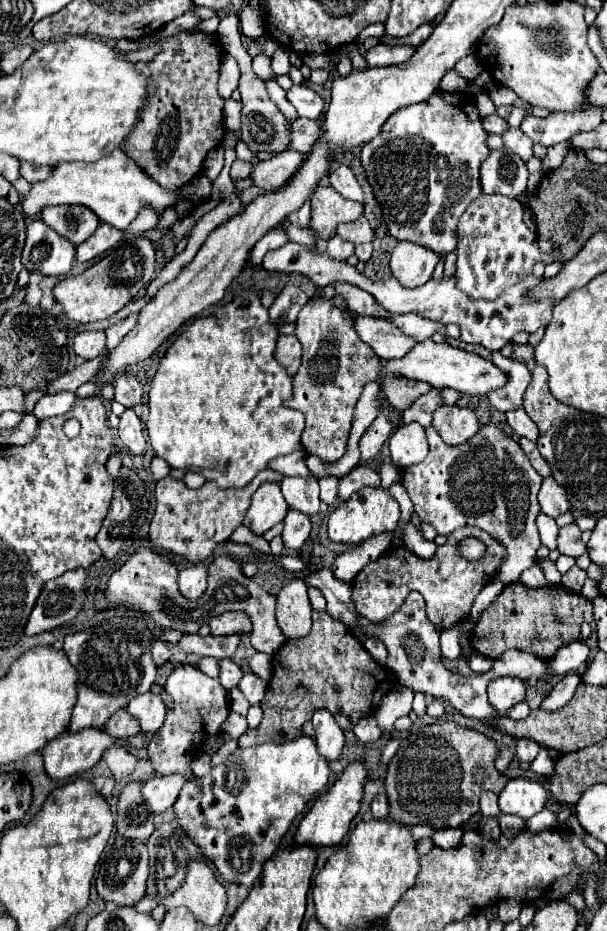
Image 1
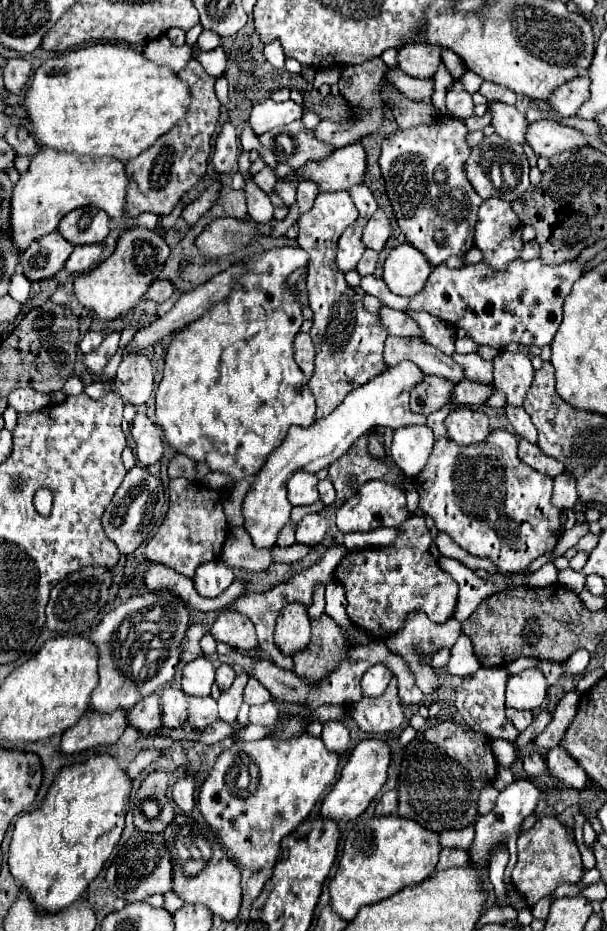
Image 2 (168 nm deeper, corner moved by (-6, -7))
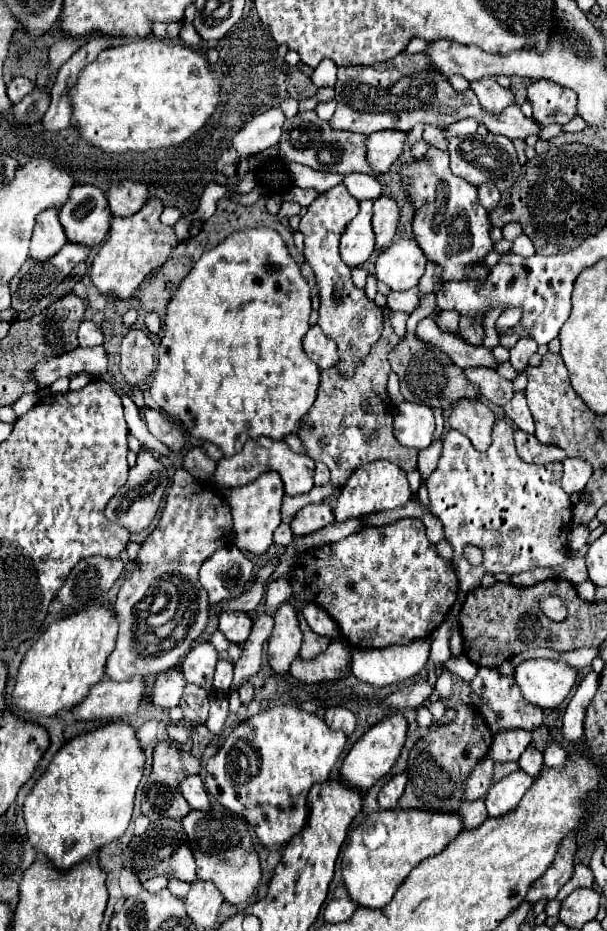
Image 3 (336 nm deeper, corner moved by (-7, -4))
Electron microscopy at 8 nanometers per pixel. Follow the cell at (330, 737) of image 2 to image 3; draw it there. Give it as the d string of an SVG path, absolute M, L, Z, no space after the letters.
M330 707L326 711L326 717L324 717L326 725L332 729L332 731L342 731L346 735L350 735L356 727L356 717L352 711L344 709L344 707Z

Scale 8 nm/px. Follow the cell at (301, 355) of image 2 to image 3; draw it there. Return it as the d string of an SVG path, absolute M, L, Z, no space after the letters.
M318 325L310 327L308 333L302 339L304 345L304 353L320 367L320 369L328 369L332 365L336 365L336 343L330 341L322 329Z

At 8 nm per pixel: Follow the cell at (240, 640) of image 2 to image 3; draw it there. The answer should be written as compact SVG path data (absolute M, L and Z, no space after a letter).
M224 611L218 617L218 629L226 635L228 641L242 645L252 629L252 619L244 611Z

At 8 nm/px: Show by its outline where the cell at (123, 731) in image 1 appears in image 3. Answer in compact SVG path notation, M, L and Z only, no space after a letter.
M170 669L162 675L158 675L154 681L154 687L152 687L152 695L150 695L152 705L160 707L160 709L174 709L180 703L184 685L186 685L186 681L184 681L182 673L176 669Z

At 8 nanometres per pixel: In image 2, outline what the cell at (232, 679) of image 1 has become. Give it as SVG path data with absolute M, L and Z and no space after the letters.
M221 664L221 666L217 668L217 676L215 676L215 682L219 684L219 688L221 688L221 690L227 690L227 688L233 684L233 680L235 680L233 668L231 668L229 664Z

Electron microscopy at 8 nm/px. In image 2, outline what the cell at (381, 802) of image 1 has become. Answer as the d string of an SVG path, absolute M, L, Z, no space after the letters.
M397 790L385 792L385 794L381 796L381 800L377 802L375 814L377 814L377 816L389 816L389 814L397 814Z

